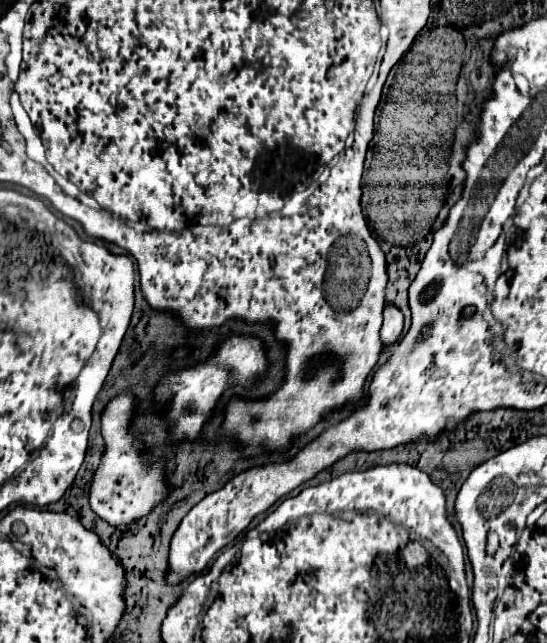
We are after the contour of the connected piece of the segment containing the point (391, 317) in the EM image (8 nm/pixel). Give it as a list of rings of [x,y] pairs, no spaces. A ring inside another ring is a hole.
[[[385,303],[383,309],[383,329],[381,329],[381,341],[385,345],[395,343],[403,333],[403,313],[395,303]]]

